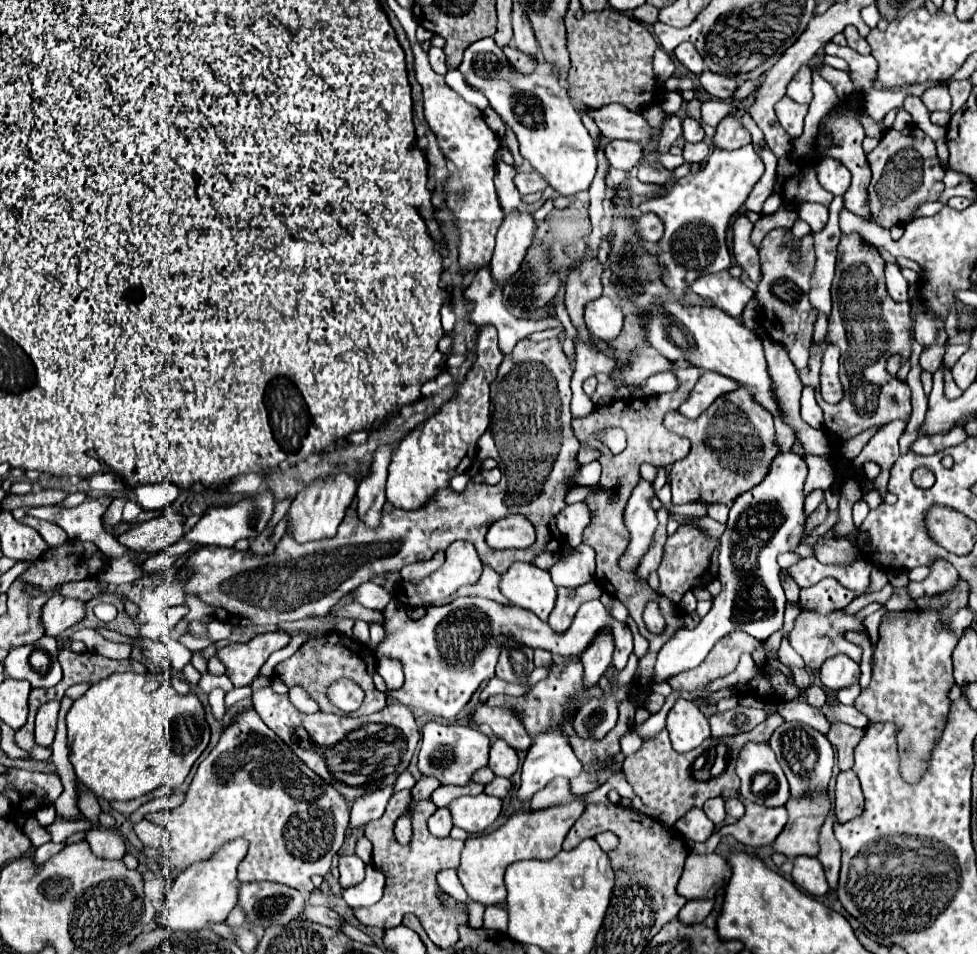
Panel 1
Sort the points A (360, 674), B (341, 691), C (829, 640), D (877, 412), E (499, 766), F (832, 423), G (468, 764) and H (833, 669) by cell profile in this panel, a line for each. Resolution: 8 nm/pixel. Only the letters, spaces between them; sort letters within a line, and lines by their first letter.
A
B
C
D F
E
G
H

